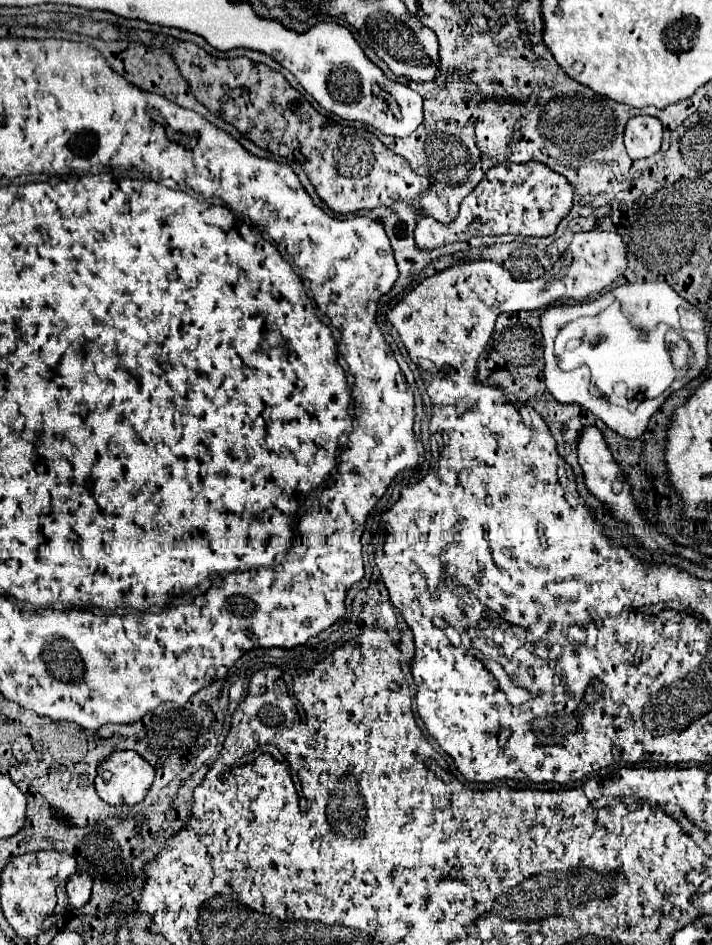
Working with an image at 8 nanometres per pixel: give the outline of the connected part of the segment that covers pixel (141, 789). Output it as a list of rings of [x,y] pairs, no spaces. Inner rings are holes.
[[[114,751],[98,763],[94,787],[110,805],[136,805],[154,781],[154,769],[136,751]]]

